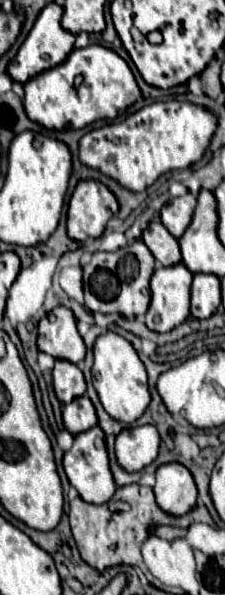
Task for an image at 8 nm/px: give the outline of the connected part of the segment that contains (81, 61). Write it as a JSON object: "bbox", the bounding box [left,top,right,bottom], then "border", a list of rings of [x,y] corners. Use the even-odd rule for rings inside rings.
{"bbox":[24,44,142,130],"border":[[[92,44],[86,48],[74,48],[62,64],[34,76],[32,80],[28,80],[24,84],[24,92],[26,92],[26,96],[24,96],[26,114],[30,116],[30,120],[34,120],[36,124],[40,124],[48,130],[70,130],[70,128],[78,130],[78,128],[92,124],[94,120],[118,118],[128,106],[132,106],[142,96],[130,66],[116,52],[112,52],[100,44]],[[76,76],[82,76],[82,84],[78,90],[74,90],[74,78]]]}

